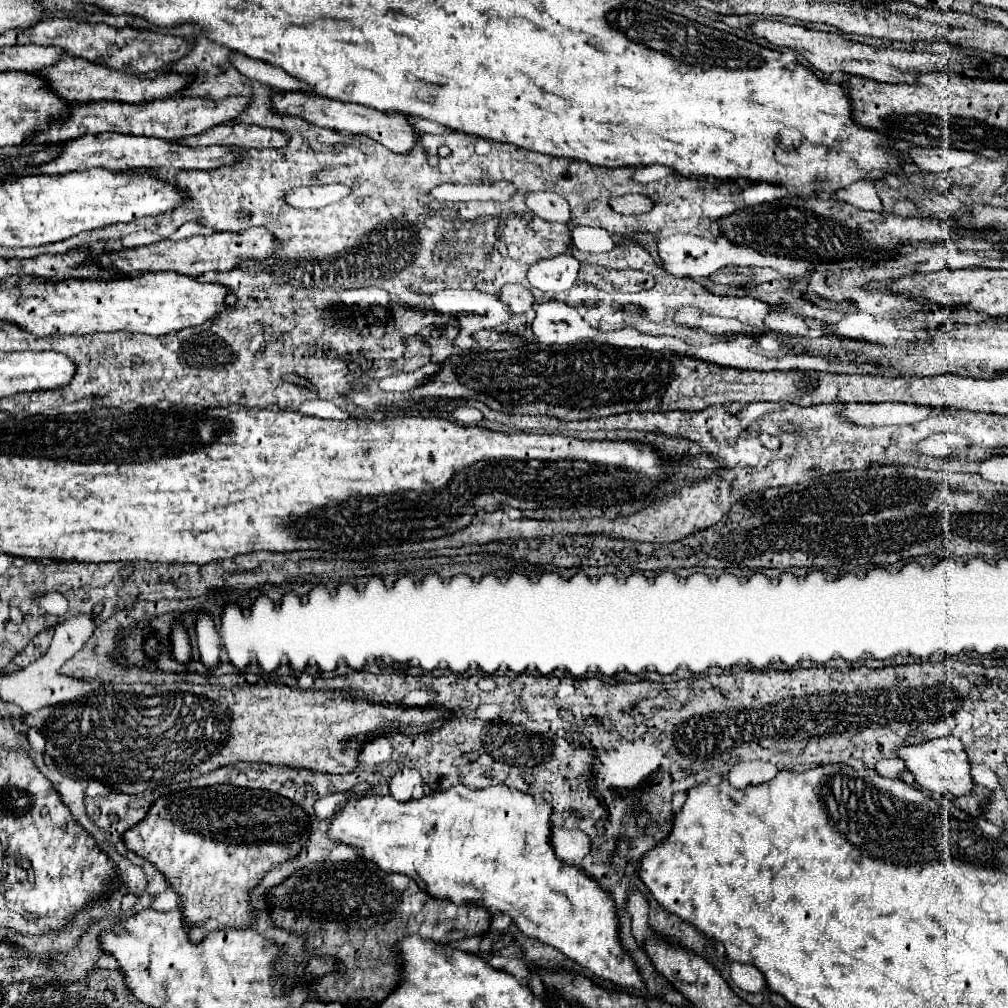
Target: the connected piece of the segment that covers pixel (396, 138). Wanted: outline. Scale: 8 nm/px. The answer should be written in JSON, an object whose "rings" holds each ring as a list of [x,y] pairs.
{"rings":[[[300,92],[276,94],[274,110],[280,114],[286,114],[286,116],[302,116],[304,120],[308,120],[316,126],[322,126],[322,128],[368,136],[368,138],[384,144],[386,148],[390,148],[396,154],[410,152],[410,148],[418,142],[418,136],[420,136],[420,132],[414,128],[410,118],[402,116],[402,112],[378,112],[378,110],[366,108],[362,104],[346,104],[340,100],[330,100],[330,98],[314,96],[314,94],[300,94]]]}

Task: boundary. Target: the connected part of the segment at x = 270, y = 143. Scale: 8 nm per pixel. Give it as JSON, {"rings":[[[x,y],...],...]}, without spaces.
{"rings":[[[220,124],[198,136],[176,140],[186,146],[240,146],[240,148],[282,148],[290,136],[274,132],[272,128],[254,128],[254,124]]]}

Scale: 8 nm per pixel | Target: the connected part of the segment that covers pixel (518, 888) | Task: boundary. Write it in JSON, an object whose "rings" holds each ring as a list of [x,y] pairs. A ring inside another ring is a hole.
{"rings":[[[504,784],[488,786],[484,790],[454,786],[436,792],[434,796],[430,794],[410,802],[398,802],[392,796],[366,796],[360,800],[350,800],[332,820],[328,836],[358,848],[364,858],[376,862],[384,872],[410,876],[434,898],[444,898],[454,904],[476,904],[490,912],[508,914],[526,936],[560,950],[596,976],[624,988],[646,990],[640,968],[620,942],[618,906],[612,894],[600,888],[600,884],[584,870],[574,868],[556,856],[550,842],[550,816],[550,802],[536,800],[534,796]]]}

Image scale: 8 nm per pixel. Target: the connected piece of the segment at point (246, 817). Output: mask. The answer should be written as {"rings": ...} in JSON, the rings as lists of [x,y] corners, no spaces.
{"rings":[[[230,784],[186,788],[160,796],[146,818],[124,834],[126,846],[138,856],[154,862],[158,870],[178,892],[184,904],[184,920],[192,942],[202,942],[210,932],[222,928],[246,928],[256,922],[250,892],[260,884],[262,876],[276,866],[298,856],[308,844],[310,814],[292,800],[266,790],[236,788]]]}

